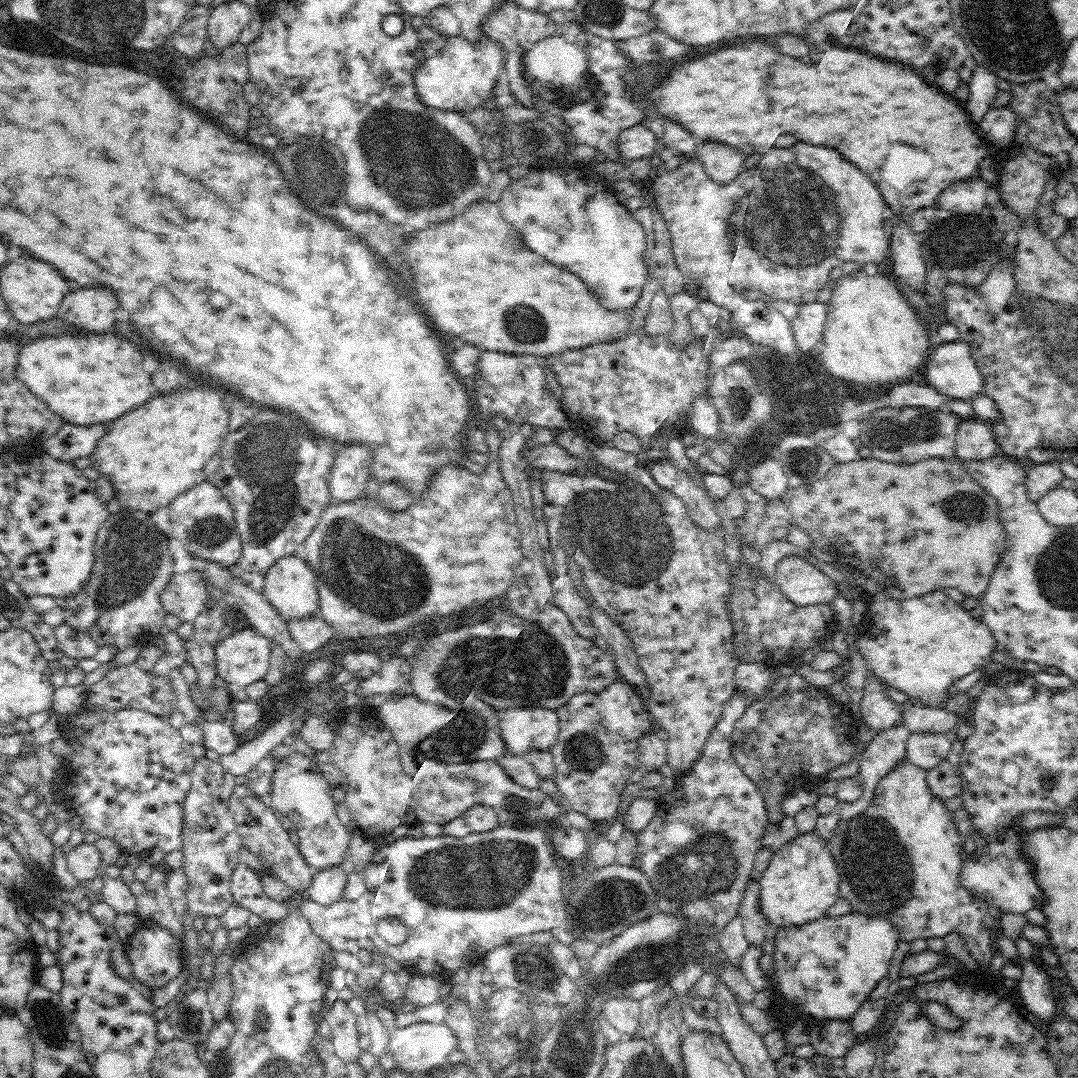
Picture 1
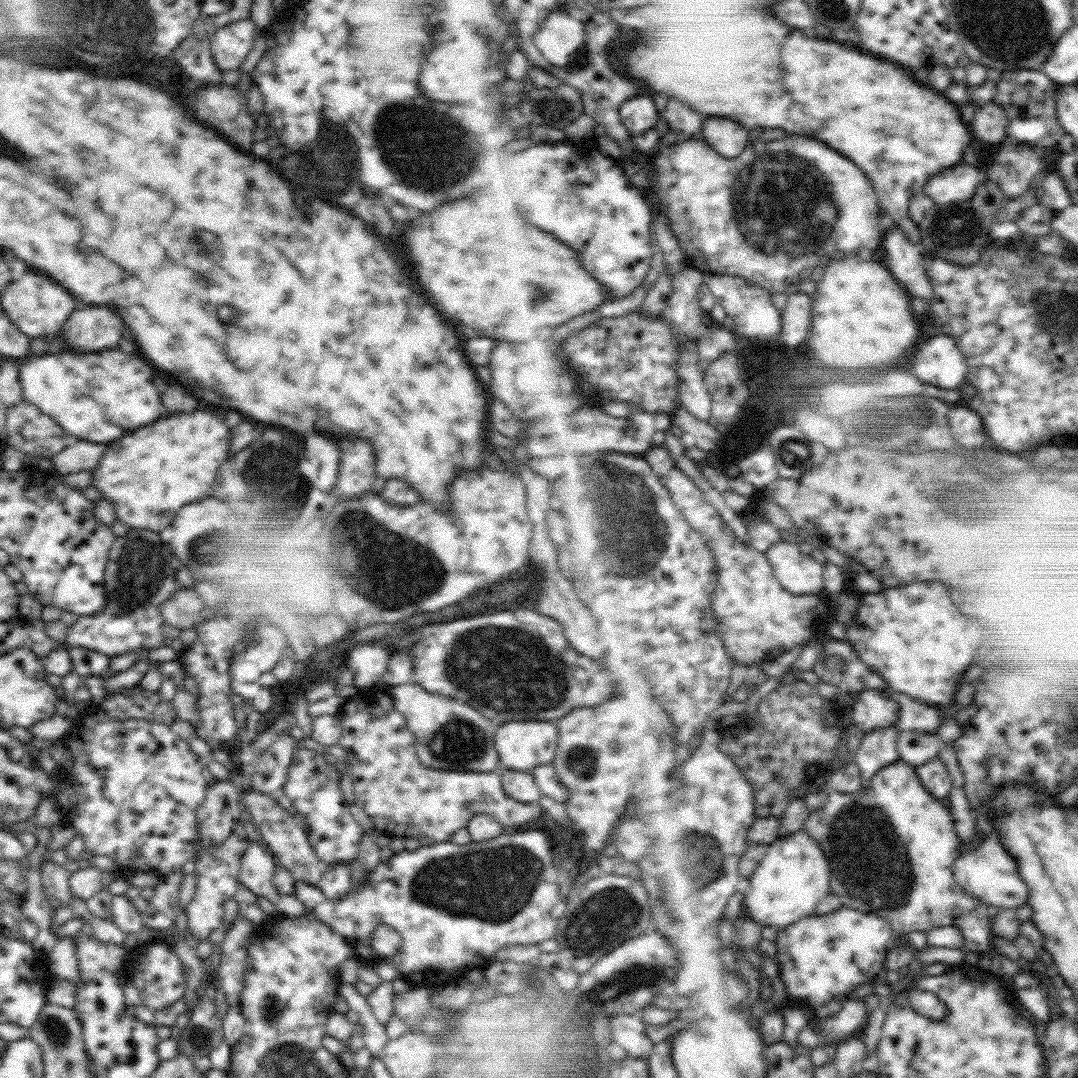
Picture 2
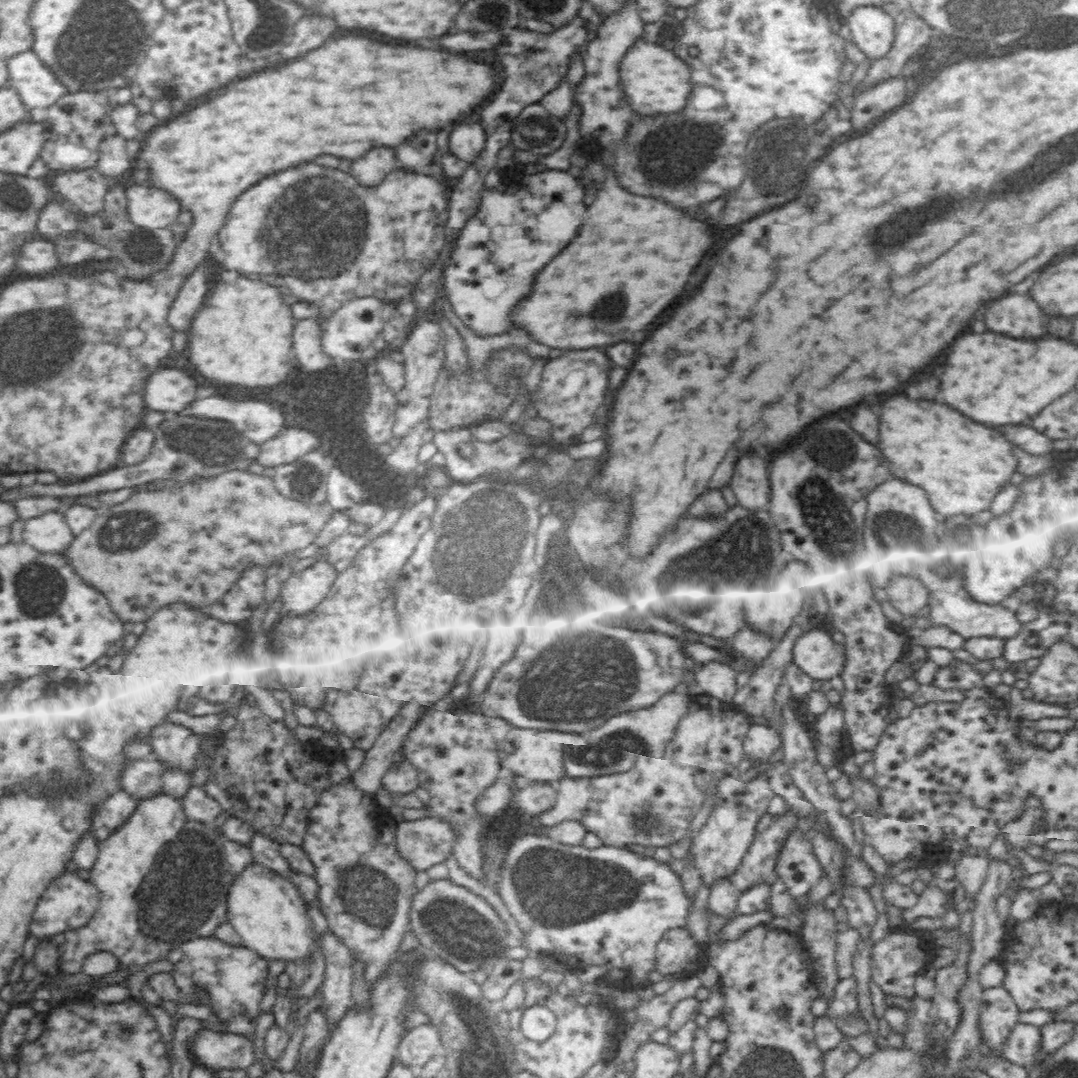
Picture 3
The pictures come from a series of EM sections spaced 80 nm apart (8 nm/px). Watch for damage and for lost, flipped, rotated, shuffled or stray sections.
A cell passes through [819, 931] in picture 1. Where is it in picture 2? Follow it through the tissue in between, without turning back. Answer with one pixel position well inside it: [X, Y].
[824, 958]

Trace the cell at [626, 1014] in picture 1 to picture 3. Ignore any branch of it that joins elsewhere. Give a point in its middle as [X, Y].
[420, 1045]

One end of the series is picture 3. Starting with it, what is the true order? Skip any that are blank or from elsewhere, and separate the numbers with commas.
3, 2, 1

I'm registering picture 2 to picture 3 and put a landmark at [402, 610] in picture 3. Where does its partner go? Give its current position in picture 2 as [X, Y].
[698, 587]

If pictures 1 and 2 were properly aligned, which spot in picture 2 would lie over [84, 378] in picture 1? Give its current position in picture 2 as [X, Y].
[91, 390]

